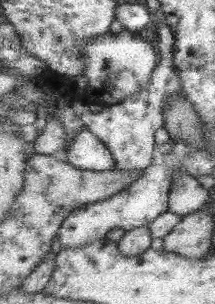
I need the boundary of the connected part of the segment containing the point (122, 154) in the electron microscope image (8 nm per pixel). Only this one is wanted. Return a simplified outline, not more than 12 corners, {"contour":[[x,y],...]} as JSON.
{"contour":[[156,21],[151,84],[118,105],[72,107],[113,153],[115,169],[145,171],[166,105],[185,98],[171,26]]}

